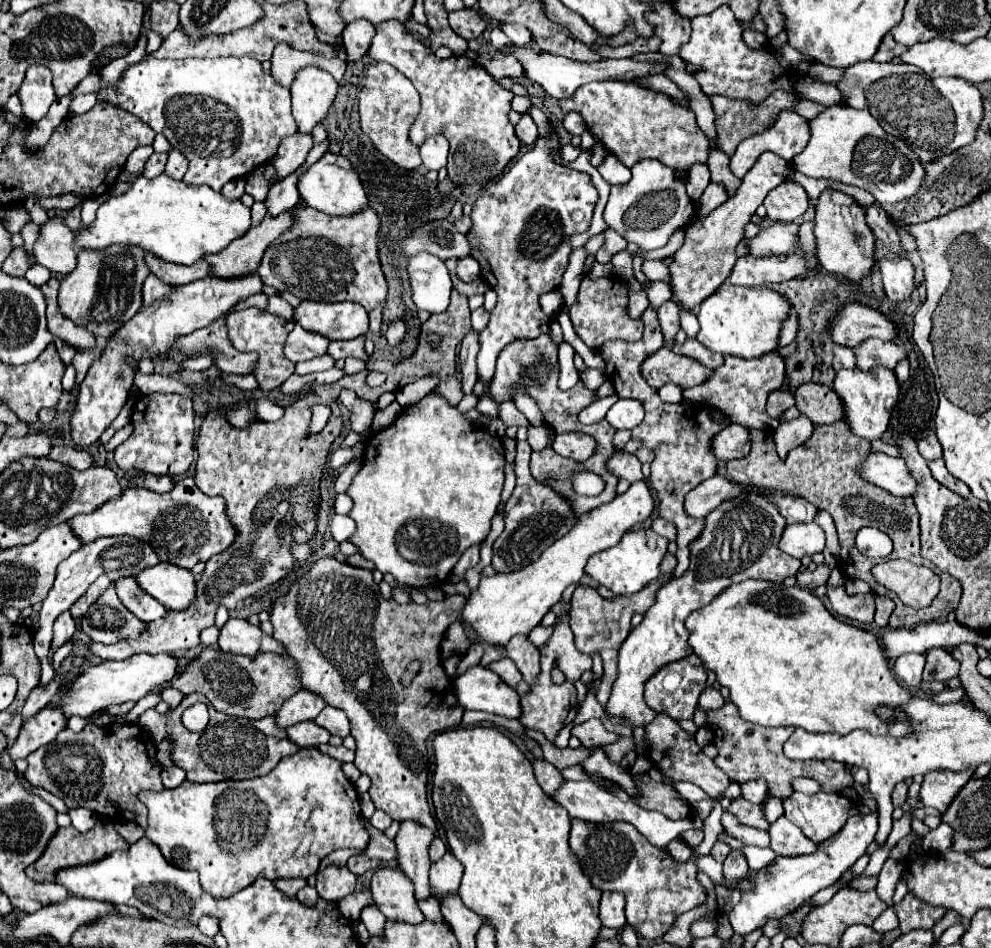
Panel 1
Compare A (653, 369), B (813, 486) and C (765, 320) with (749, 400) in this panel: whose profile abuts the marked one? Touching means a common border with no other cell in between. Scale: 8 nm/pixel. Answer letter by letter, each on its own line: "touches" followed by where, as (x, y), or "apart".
A: touches (700, 383)
B: touches (761, 429)
C: touches (748, 358)

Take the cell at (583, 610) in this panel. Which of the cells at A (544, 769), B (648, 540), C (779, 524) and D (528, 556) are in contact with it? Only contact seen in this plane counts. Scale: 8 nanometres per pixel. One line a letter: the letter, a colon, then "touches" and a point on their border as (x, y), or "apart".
A: apart
B: touches (650, 581)
C: touches (616, 669)
D: apart

